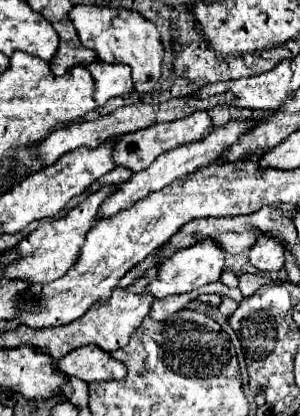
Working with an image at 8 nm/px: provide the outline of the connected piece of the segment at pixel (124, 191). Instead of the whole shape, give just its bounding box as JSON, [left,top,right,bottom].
[100,121,254,219]

